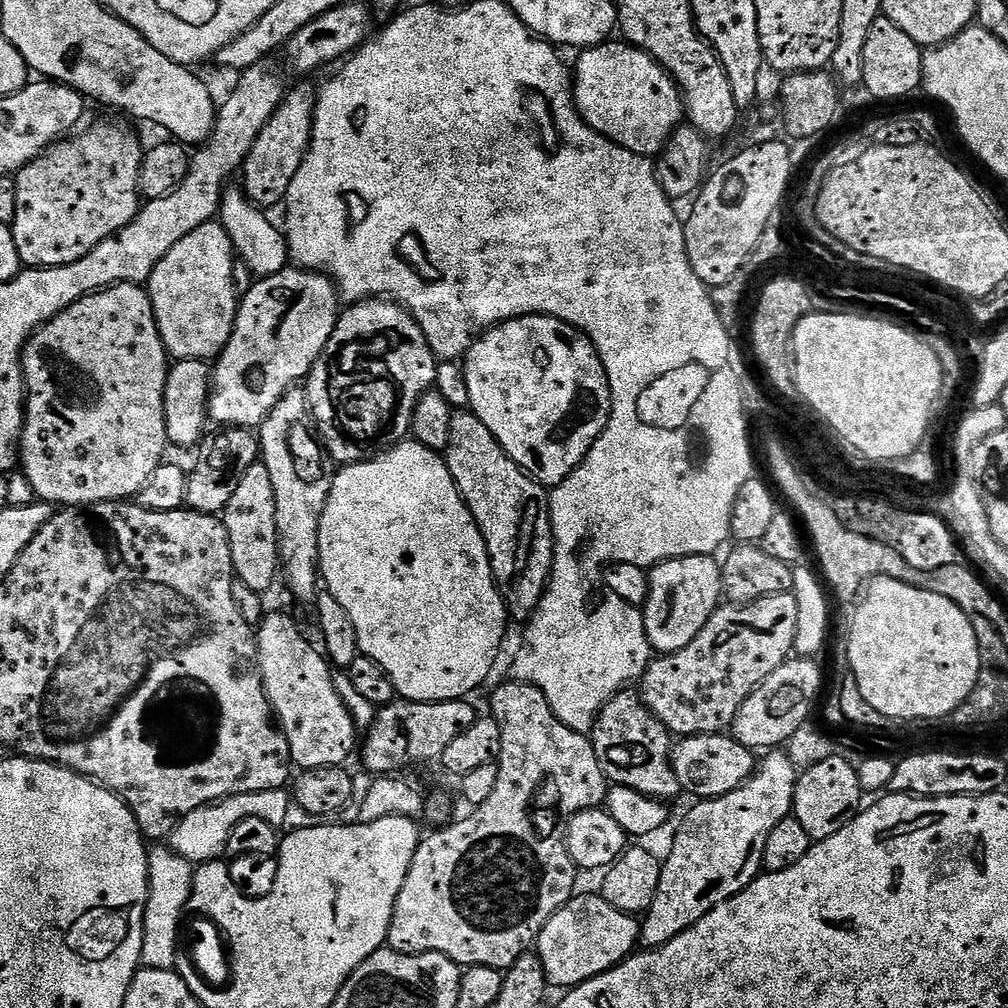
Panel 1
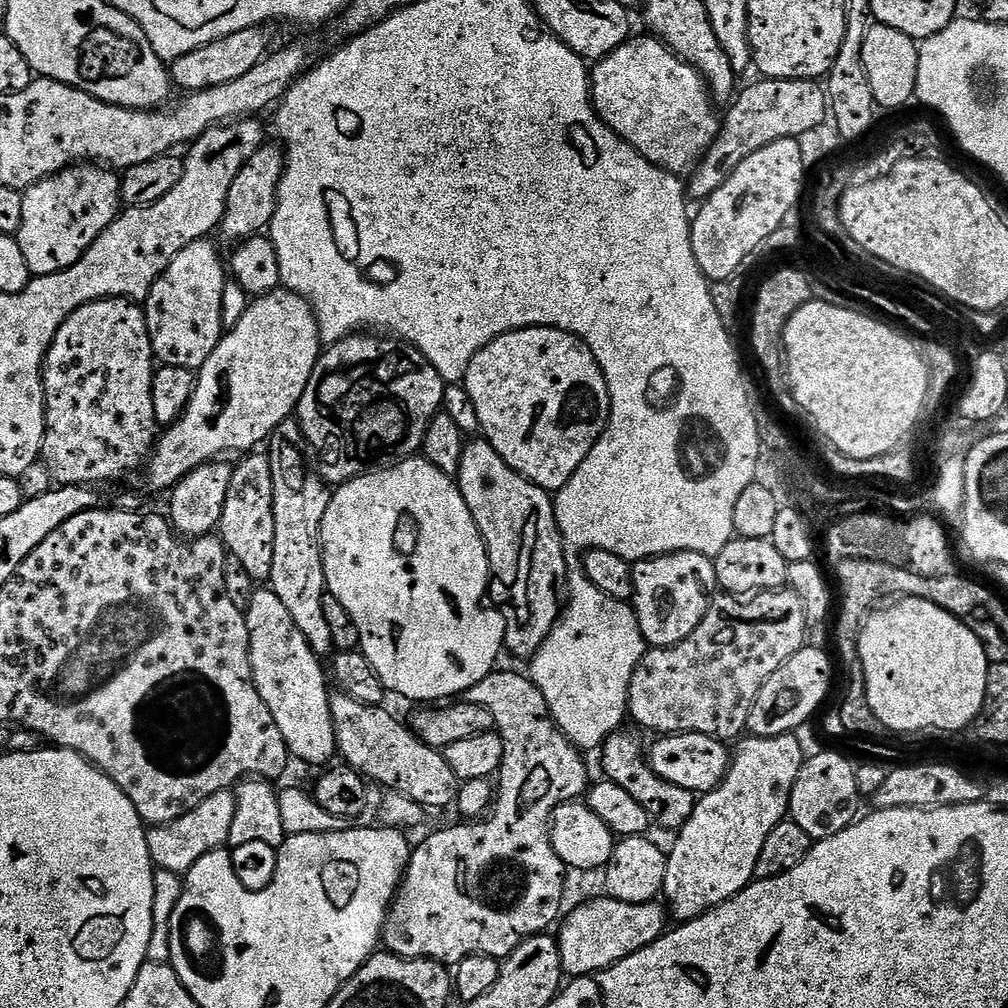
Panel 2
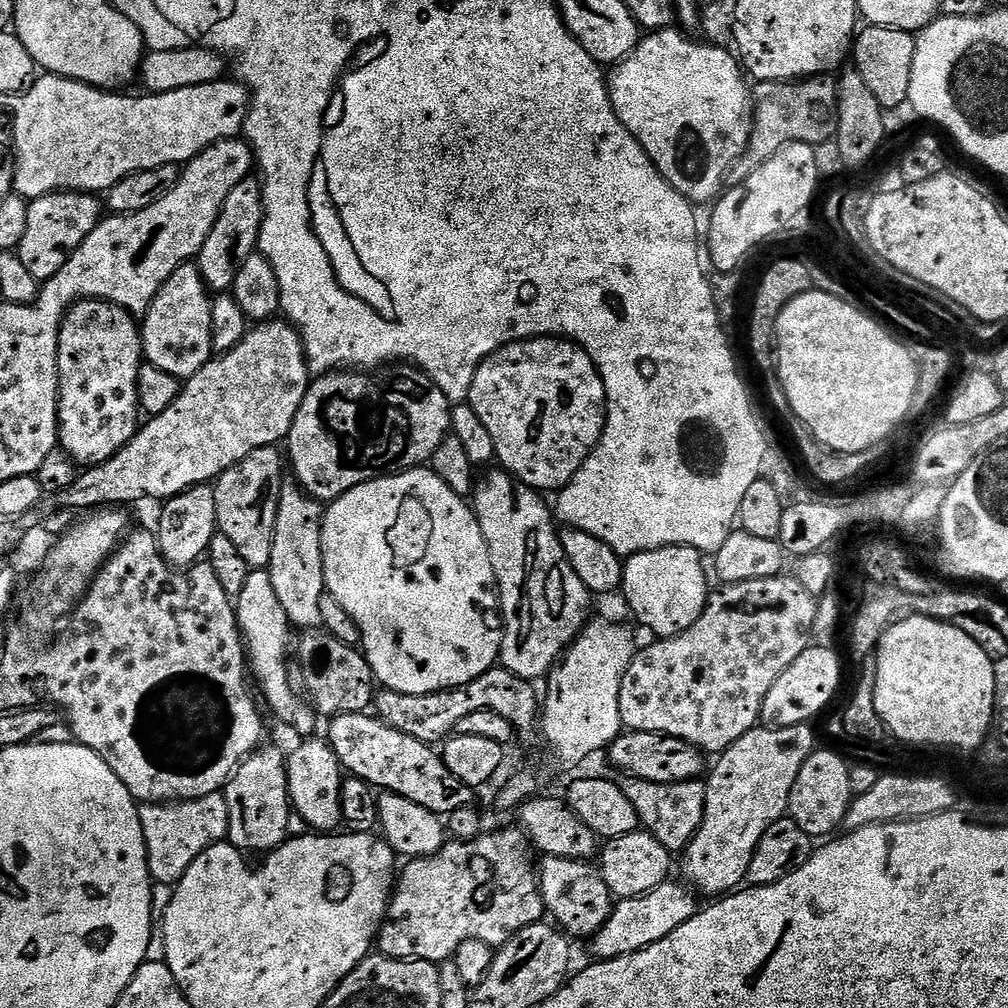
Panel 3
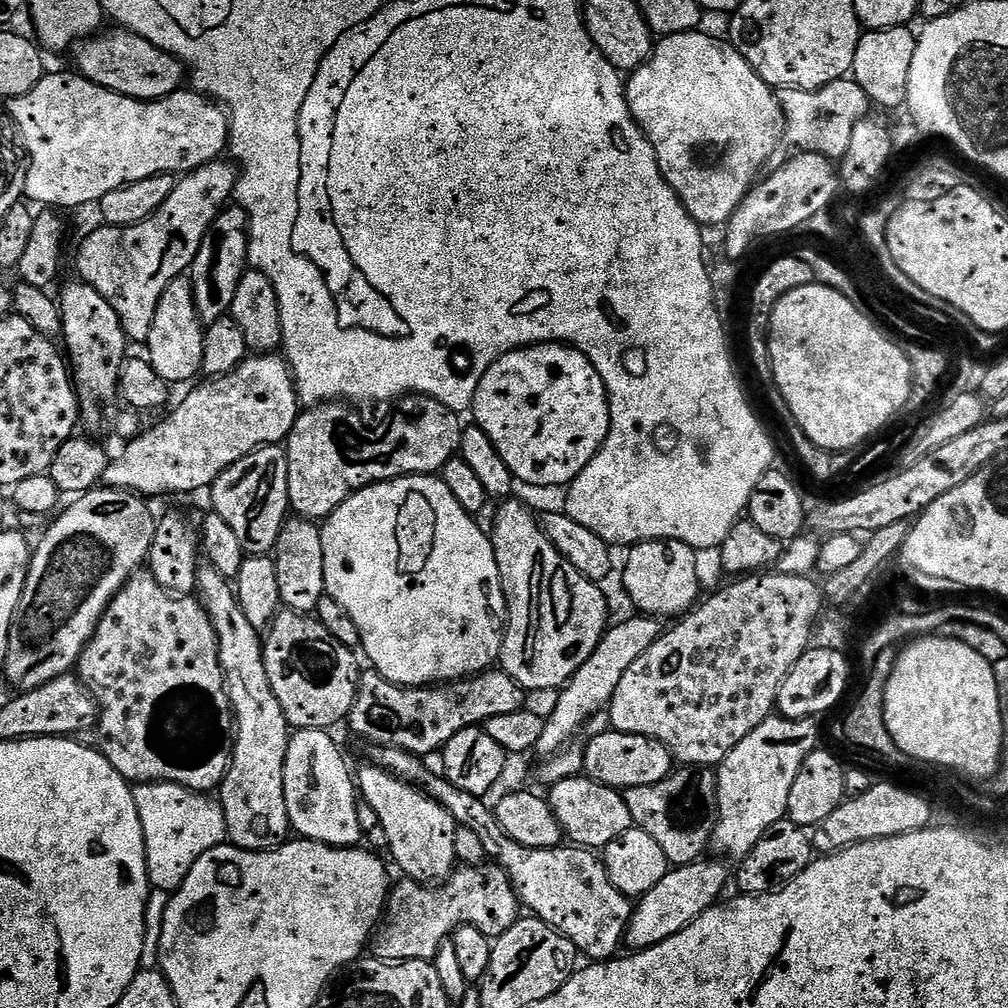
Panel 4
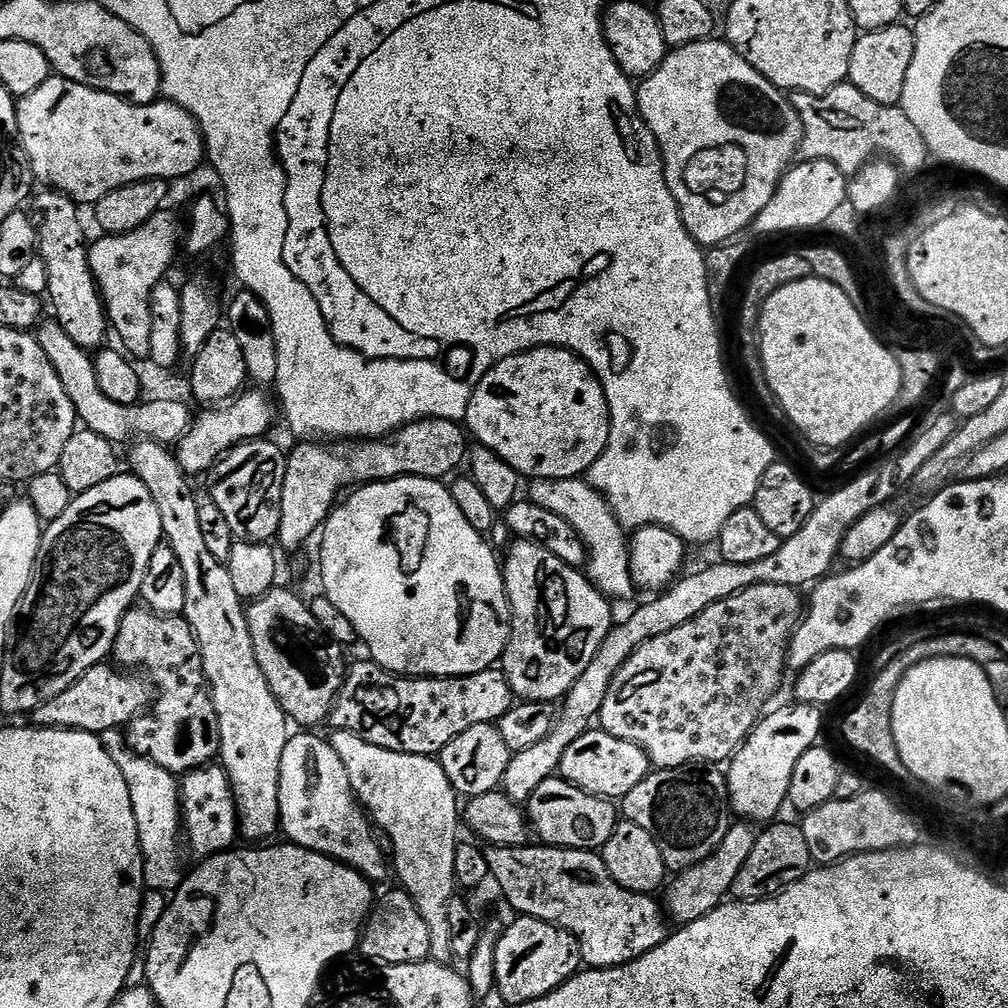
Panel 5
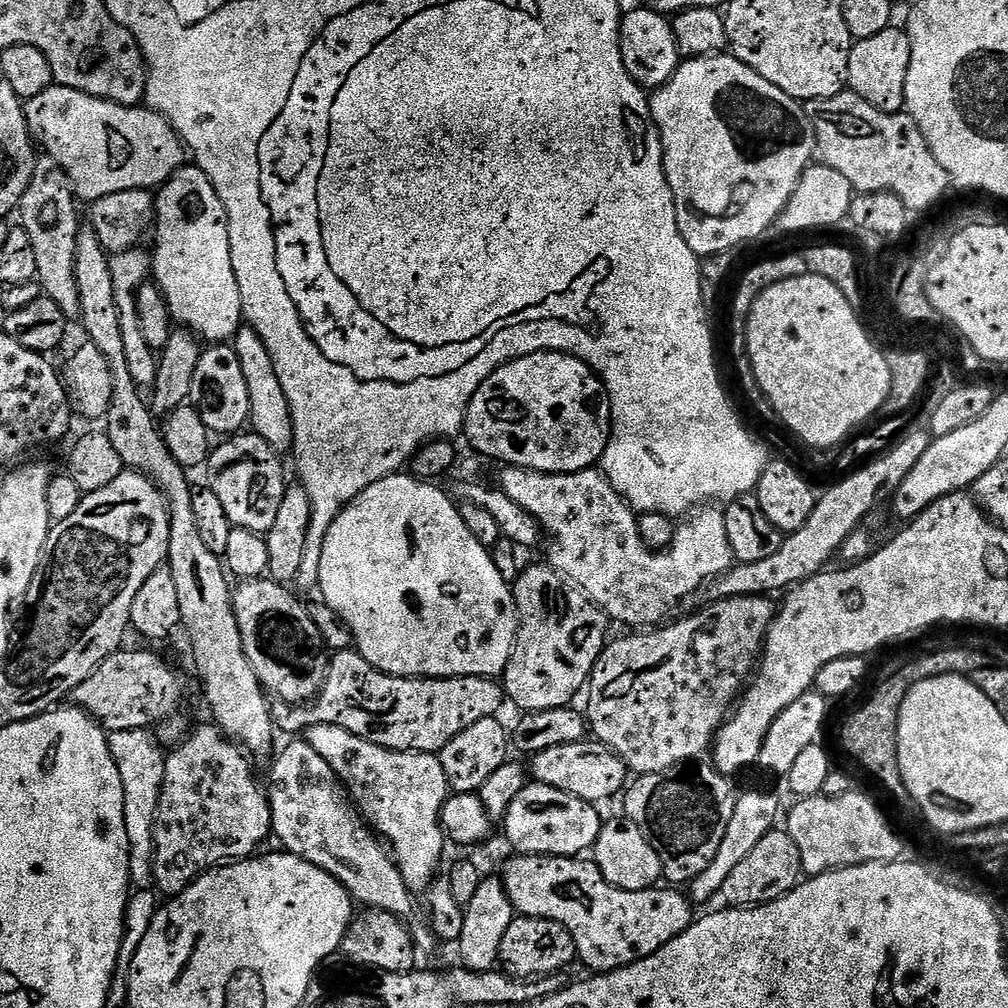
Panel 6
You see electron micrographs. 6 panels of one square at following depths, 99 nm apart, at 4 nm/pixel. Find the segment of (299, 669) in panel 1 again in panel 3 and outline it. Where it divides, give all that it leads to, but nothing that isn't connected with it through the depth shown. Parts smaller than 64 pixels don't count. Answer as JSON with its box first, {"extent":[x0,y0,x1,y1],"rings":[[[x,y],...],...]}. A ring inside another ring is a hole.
{"extent":[234,571,317,737],"rings":[[[249,571],[246,586],[242,589],[242,594],[235,597],[234,607],[236,621],[240,624],[246,645],[247,663],[251,671],[252,668],[256,671],[256,680],[260,683],[259,695],[262,700],[264,695],[265,702],[272,707],[273,714],[282,723],[289,724],[296,732],[301,732],[301,737],[311,737],[315,733],[312,731],[316,728],[317,713],[307,699],[304,701],[291,688],[292,680],[288,677],[288,664],[290,668],[290,645],[293,643],[294,629],[286,618],[286,610],[282,610],[282,602],[278,602],[278,594],[274,594],[274,586],[270,582],[268,571]]]}

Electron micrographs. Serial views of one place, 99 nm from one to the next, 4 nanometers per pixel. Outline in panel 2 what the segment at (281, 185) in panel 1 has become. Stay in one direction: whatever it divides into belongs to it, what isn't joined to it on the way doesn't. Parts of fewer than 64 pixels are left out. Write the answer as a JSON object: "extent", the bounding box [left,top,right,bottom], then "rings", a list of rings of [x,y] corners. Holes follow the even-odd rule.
{"extent":[218,143,286,246],"rings":[[[265,143],[258,154],[254,154],[254,158],[242,166],[238,178],[234,178],[234,183],[230,185],[230,198],[226,198],[226,212],[218,229],[219,235],[229,240],[229,245],[235,246],[242,240],[261,235],[272,223],[286,163],[285,149],[279,143],[276,144]]]}

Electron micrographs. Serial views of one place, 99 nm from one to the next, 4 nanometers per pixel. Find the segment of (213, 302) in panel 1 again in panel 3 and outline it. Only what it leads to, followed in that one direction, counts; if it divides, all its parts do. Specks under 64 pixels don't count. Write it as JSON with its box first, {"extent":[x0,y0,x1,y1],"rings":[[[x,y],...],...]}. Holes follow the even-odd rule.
{"extent":[140,262,214,382],"rings":[[[192,262],[178,266],[162,290],[158,290],[150,310],[142,318],[140,340],[144,344],[144,360],[158,366],[158,370],[166,370],[166,374],[174,374],[182,382],[198,374],[198,370],[202,370],[202,366],[206,366],[214,356],[210,342],[212,301],[213,297],[204,284],[199,267]]]}

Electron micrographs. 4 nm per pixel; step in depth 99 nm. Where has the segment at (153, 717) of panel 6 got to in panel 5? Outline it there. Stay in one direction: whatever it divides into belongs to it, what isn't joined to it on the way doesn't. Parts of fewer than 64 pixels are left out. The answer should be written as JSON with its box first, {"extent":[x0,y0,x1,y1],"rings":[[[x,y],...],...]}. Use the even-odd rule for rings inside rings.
{"extent":[30,663,154,734],"rings":[[[102,663],[82,674],[70,690],[62,690],[58,698],[50,698],[50,702],[30,713],[31,723],[37,728],[67,728],[69,732],[99,734],[111,728],[123,729],[149,711],[154,703],[153,685],[143,675],[108,667]]]}

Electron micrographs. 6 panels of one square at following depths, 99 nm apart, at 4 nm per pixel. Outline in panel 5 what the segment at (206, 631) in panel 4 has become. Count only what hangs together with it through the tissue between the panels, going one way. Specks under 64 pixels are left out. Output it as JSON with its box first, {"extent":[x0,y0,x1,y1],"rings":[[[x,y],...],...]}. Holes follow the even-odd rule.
{"extent":[112,606,220,774],"rings":[[[133,606],[124,615],[116,644],[112,648],[112,656],[121,669],[143,670],[158,693],[151,709],[127,725],[128,746],[139,756],[153,760],[158,766],[174,774],[187,774],[196,768],[203,768],[204,765],[213,763],[220,754],[220,719],[214,710],[208,679],[204,676],[200,644],[183,615],[160,616],[143,606]]]}

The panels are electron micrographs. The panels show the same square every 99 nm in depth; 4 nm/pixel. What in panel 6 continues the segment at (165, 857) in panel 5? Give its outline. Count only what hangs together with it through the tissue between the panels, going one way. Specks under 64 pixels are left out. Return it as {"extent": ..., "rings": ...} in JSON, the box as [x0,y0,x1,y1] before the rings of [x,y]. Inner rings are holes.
{"extent":[108,728,166,890],"rings":[[[147,728],[118,730],[111,733],[108,745],[110,754],[118,766],[118,774],[122,774],[126,834],[130,838],[130,858],[132,859],[132,883],[137,889],[148,890],[153,887],[156,879],[154,830],[156,829],[156,812],[160,809],[160,795],[164,785],[166,752],[157,733]]]}

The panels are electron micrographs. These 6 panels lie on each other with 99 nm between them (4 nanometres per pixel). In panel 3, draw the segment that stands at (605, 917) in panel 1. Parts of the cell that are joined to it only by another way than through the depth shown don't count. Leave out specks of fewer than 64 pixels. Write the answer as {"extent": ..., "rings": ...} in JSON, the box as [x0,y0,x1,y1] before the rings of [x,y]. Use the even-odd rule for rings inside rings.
{"extent":[591,882,698,961],"rings":[[[665,882],[646,894],[620,900],[613,907],[610,918],[604,923],[602,930],[598,930],[596,935],[591,937],[592,952],[596,955],[593,957],[602,961],[629,956],[646,946],[654,946],[654,942],[662,942],[662,938],[674,934],[678,926],[690,922],[690,918],[694,918],[698,911],[697,893],[683,883],[672,883]]]}

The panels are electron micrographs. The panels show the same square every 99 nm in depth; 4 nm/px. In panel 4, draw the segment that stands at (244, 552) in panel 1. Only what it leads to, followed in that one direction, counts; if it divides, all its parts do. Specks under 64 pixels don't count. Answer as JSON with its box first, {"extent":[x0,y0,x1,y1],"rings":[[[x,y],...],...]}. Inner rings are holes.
{"extent":[211,446,290,556],"rings":[[[269,446],[252,452],[246,458],[234,462],[211,486],[211,507],[234,529],[238,542],[242,542],[248,556],[266,556],[275,549],[280,531],[290,516],[288,502],[288,454],[283,447]]]}

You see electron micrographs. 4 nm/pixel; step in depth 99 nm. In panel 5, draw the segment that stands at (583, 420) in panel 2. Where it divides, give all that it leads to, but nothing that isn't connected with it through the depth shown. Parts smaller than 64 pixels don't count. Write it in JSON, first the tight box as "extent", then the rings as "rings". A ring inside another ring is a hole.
{"extent":[466,348,612,480],"rings":[[[532,348],[498,362],[478,382],[466,428],[477,445],[489,448],[521,477],[575,480],[606,450],[612,423],[604,387],[586,361],[566,348]]]}

